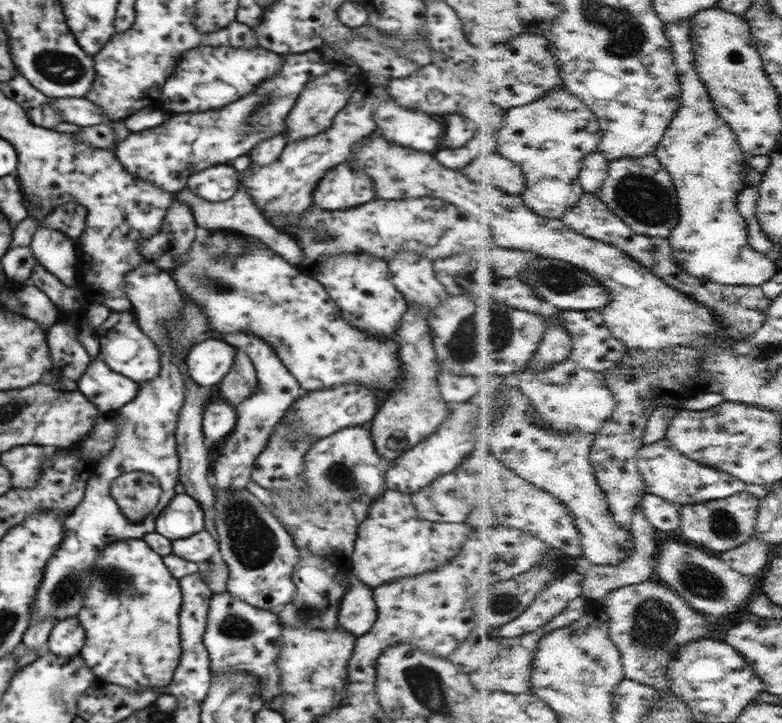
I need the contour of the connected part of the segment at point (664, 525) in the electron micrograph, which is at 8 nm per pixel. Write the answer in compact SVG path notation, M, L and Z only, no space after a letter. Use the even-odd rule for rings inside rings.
M648 493L641 506L645 506L650 522L660 530L681 530L682 512L681 506L670 502L668 498L662 498L657 494Z

